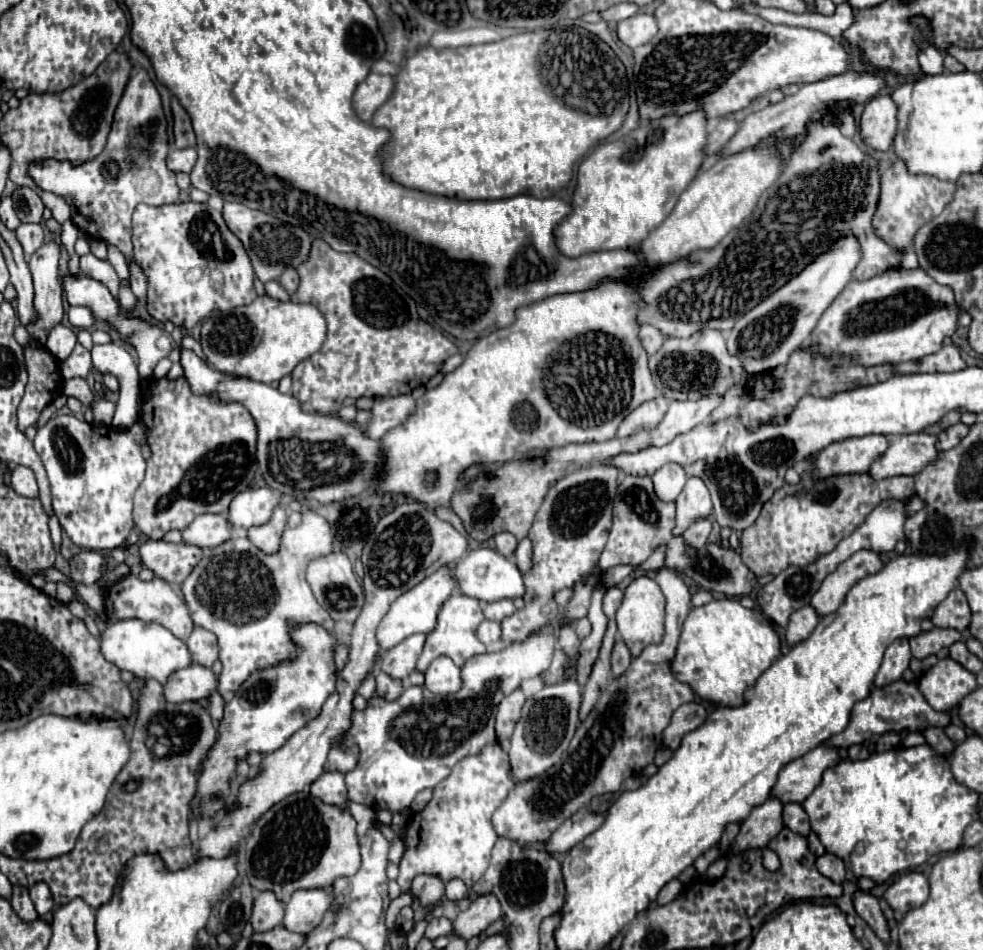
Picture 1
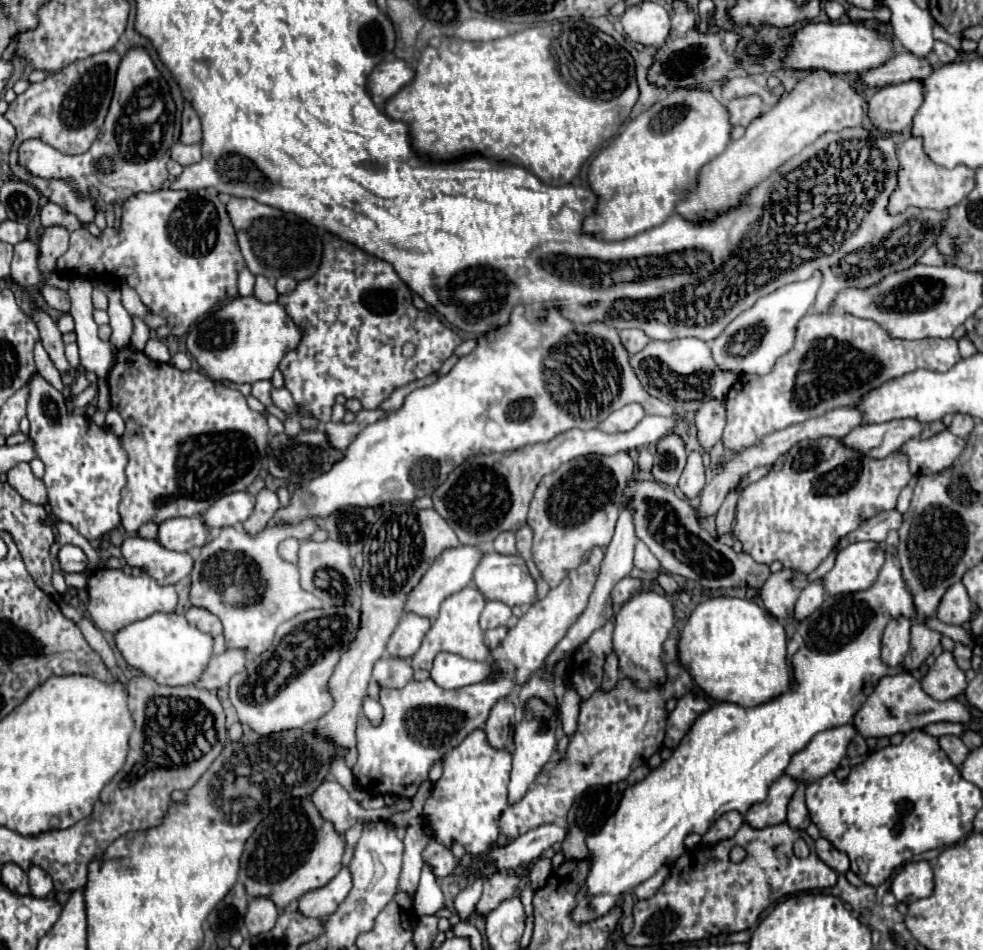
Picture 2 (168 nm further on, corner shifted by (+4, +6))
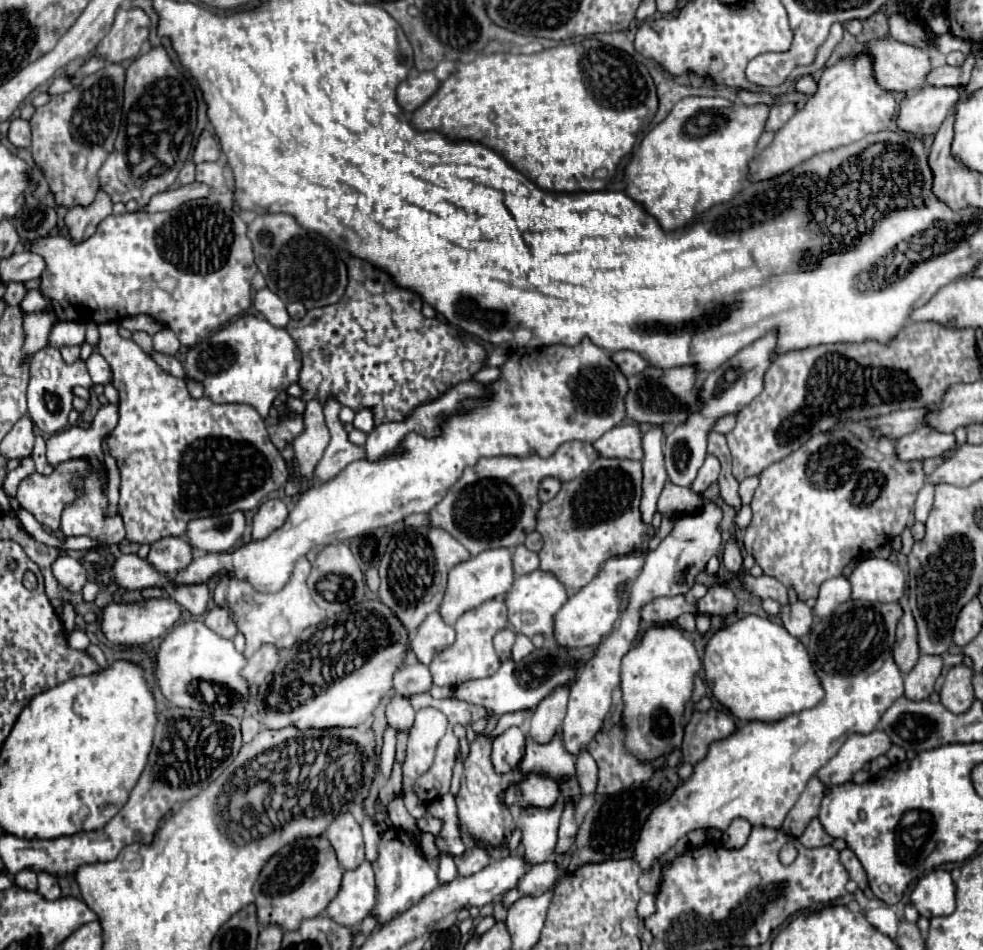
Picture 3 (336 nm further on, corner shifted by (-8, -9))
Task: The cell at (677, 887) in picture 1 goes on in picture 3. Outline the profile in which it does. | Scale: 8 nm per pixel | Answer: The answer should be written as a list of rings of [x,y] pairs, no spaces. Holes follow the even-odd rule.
[[[645,893],[637,905],[637,913],[641,919],[647,919],[655,913],[655,893]]]

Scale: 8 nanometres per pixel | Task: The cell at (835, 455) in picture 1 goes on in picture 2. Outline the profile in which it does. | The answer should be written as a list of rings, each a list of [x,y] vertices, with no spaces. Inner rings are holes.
[[[889,420],[883,424],[865,424],[849,432],[843,442],[871,458],[885,458],[893,450],[899,450],[907,440],[919,438],[923,424],[919,420]]]

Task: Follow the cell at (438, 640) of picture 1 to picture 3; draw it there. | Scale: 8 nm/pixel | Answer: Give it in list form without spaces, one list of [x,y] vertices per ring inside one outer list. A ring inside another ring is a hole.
[[[491,599],[467,613],[463,613],[457,623],[455,623],[455,643],[435,655],[435,659],[429,665],[429,671],[433,675],[435,685],[445,685],[445,687],[457,687],[467,679],[481,679],[481,677],[491,677],[501,665],[501,659],[495,655],[493,649],[493,635],[507,625],[507,607],[501,599]]]

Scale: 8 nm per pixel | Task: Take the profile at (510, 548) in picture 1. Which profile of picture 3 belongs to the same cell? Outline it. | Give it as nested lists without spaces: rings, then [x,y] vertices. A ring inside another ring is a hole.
[[[519,545],[515,551],[513,551],[513,571],[515,575],[525,575],[525,573],[531,573],[539,567],[539,557],[537,553],[529,551],[525,545]]]

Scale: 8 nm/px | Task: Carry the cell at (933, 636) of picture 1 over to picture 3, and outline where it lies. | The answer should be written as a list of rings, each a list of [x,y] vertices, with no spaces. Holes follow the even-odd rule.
[[[921,655],[911,673],[905,675],[905,697],[913,701],[927,699],[933,693],[935,679],[939,677],[943,659],[939,655]]]

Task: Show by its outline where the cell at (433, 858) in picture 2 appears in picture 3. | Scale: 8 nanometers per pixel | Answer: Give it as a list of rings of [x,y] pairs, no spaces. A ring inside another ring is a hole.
[[[475,847],[475,851],[473,851],[473,849],[467,849],[463,855],[455,857],[457,873],[459,873],[461,877],[479,873],[485,865],[489,865],[489,861],[491,861],[491,857],[489,857],[487,849],[479,849],[479,847]]]

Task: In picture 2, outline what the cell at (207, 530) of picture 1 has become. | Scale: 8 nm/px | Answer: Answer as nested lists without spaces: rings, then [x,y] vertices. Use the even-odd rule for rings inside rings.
[[[199,516],[193,518],[171,518],[159,524],[157,542],[167,550],[187,552],[189,548],[203,546],[207,542],[207,526]]]

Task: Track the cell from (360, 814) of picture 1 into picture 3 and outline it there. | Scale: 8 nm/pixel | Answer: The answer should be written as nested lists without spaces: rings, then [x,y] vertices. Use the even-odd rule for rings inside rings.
[[[365,859],[355,871],[345,871],[337,897],[327,905],[325,915],[343,923],[345,927],[357,927],[375,905],[375,879],[373,865]]]

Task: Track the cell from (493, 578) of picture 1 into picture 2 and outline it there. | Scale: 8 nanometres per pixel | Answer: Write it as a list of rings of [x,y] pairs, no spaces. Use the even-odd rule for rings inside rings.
[[[485,554],[473,582],[487,600],[499,600],[509,608],[537,600],[537,584],[521,556]]]

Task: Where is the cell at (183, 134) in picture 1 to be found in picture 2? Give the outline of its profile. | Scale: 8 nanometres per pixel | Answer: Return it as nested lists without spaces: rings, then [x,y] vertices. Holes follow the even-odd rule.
[[[185,102],[183,120],[181,120],[181,138],[183,144],[199,144],[201,142],[201,122],[197,112],[189,102]]]

